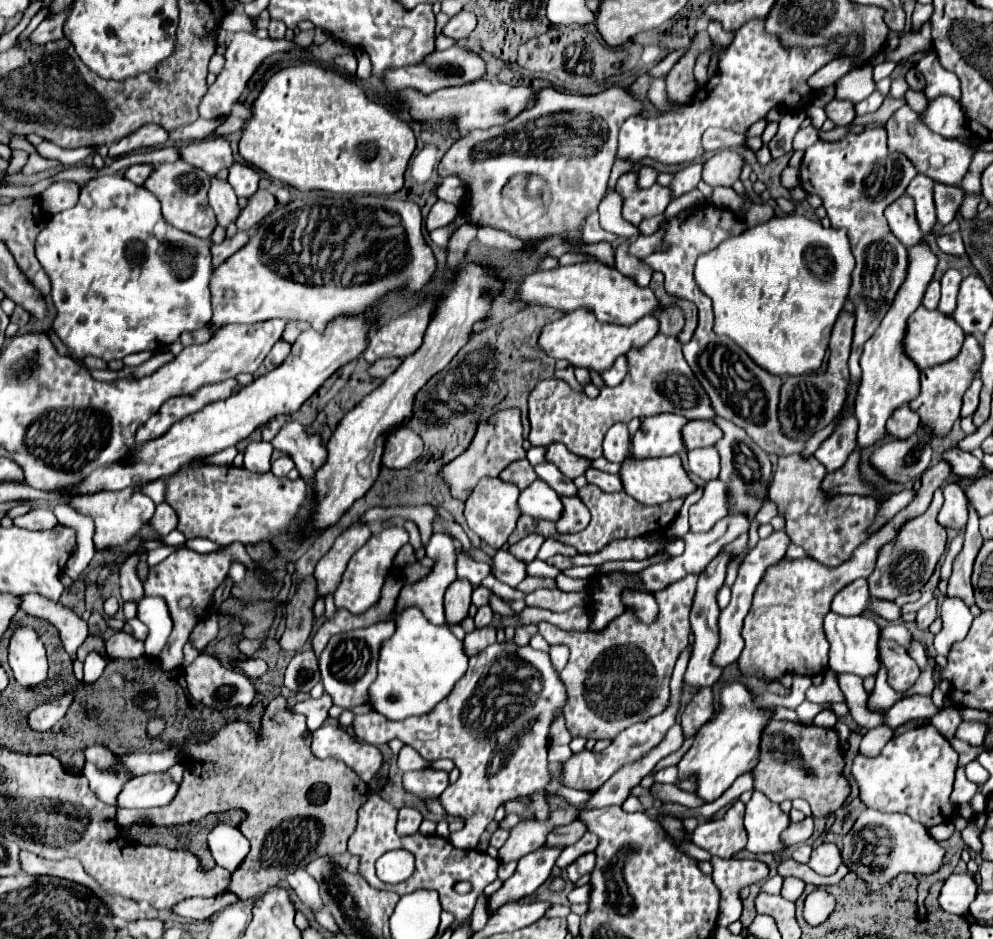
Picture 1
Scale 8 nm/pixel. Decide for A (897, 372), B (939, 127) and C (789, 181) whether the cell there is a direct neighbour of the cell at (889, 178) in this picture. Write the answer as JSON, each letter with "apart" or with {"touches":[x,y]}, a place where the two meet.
{"A":{"touches":[884,316]},"B":"apart","C":{"touches":[800,176]}}

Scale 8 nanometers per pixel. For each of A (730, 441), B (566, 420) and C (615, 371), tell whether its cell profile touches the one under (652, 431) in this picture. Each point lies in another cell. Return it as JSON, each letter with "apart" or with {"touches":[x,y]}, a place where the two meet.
{"A":"apart","B":{"touches":[668,413]},"C":"apart"}

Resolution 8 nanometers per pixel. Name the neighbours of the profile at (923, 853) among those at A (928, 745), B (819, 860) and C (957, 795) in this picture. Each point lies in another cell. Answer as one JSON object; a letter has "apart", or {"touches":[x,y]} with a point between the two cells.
{"A":{"touches":[900,812]},"B":{"touches":[841,856]},"C":"apart"}

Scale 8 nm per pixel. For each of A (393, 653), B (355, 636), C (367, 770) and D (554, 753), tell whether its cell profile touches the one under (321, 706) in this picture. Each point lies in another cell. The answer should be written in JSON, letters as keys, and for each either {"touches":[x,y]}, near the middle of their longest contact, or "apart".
{"A":"apart","B":{"touches":[330,697]},"C":{"touches":[318,728]},"D":"apart"}

